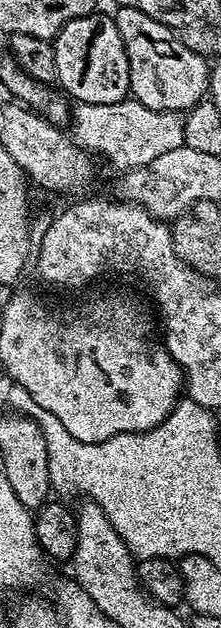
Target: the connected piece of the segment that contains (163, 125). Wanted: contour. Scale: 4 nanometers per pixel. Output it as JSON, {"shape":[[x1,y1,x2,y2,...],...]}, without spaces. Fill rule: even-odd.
{"shape":[[131,99,105,105,77,104,70,117,71,125,71,136,81,149,105,157,119,171,154,163,158,155,166,155,166,151,174,151,185,144,184,119,181,114,150,111,150,107,142,107,142,103]]}

